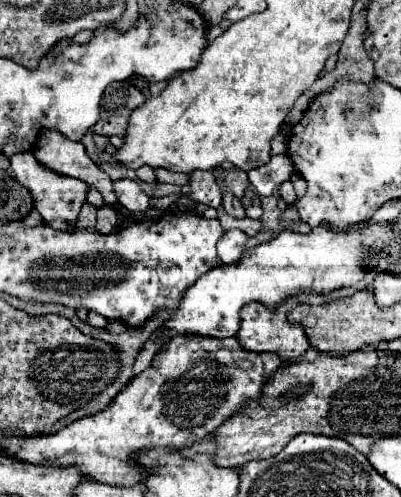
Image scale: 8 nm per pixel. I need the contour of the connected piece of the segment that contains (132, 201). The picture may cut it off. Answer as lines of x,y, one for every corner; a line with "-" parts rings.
129,178
115,180
113,190
115,190
117,202
125,206
129,212
145,212
149,208
149,196
135,180
129,180

